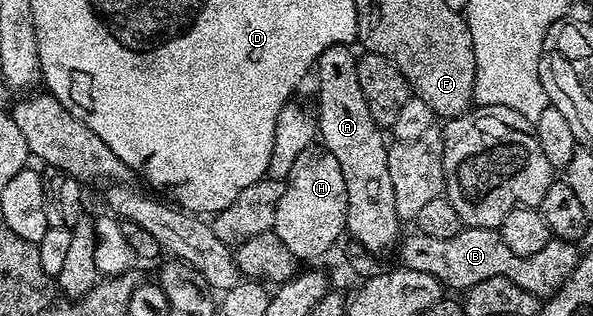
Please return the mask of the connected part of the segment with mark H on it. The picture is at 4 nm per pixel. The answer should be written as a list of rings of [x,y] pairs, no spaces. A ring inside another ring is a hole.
[[[322,144],[300,152],[284,180],[282,198],[275,208],[273,233],[293,252],[297,261],[314,260],[324,255],[347,229],[349,200],[346,180],[334,154]]]

